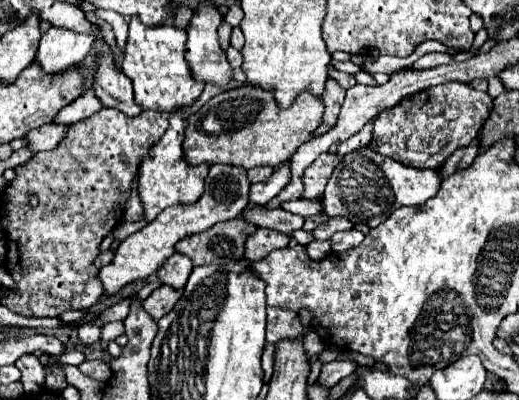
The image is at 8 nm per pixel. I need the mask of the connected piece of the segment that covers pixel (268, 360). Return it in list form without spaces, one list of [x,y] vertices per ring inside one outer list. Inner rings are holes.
[[[267,343],[262,354],[262,369],[264,370],[264,384],[268,383],[273,374],[275,344]]]

